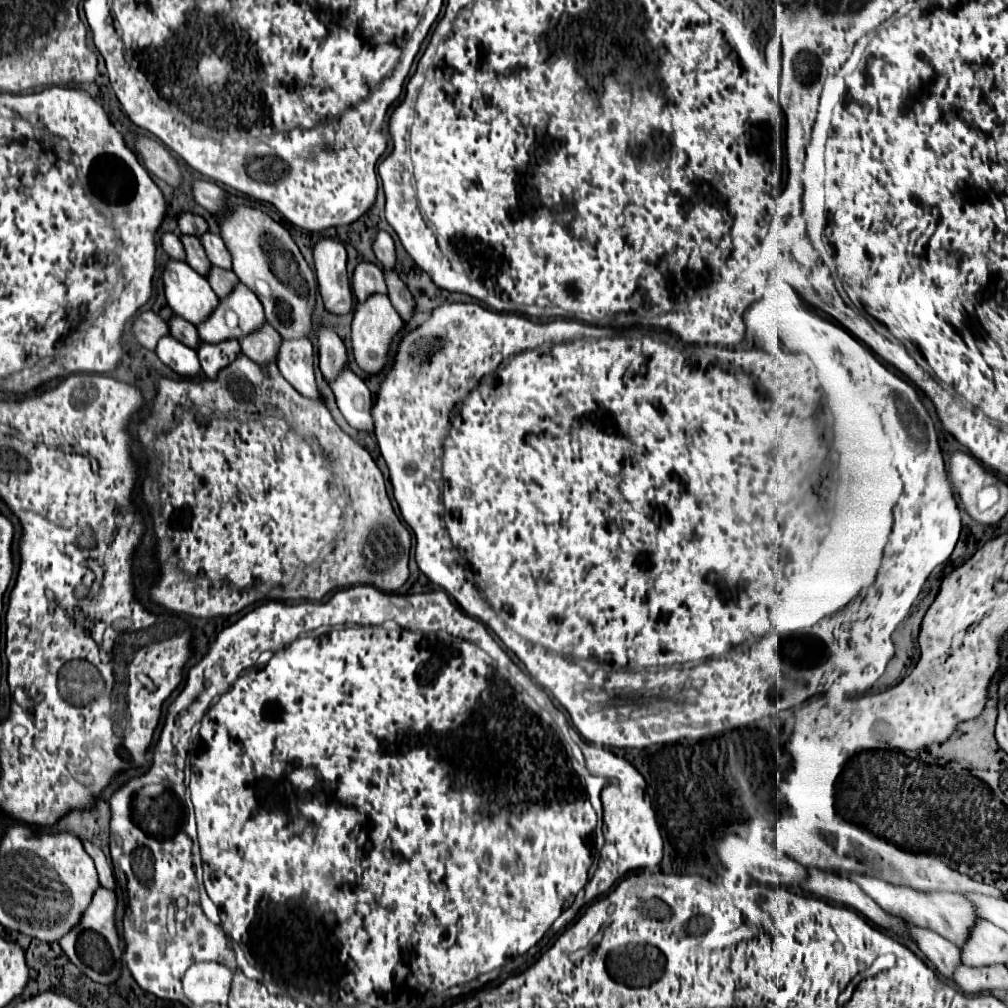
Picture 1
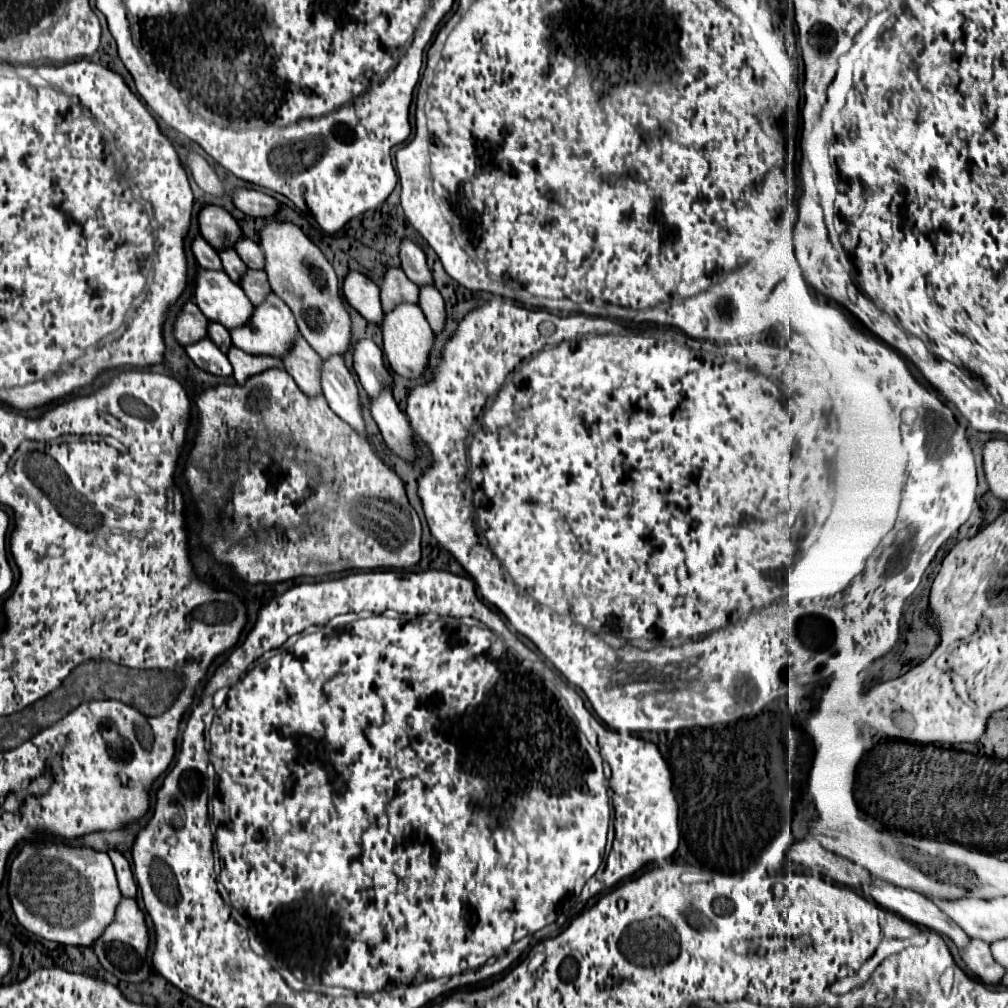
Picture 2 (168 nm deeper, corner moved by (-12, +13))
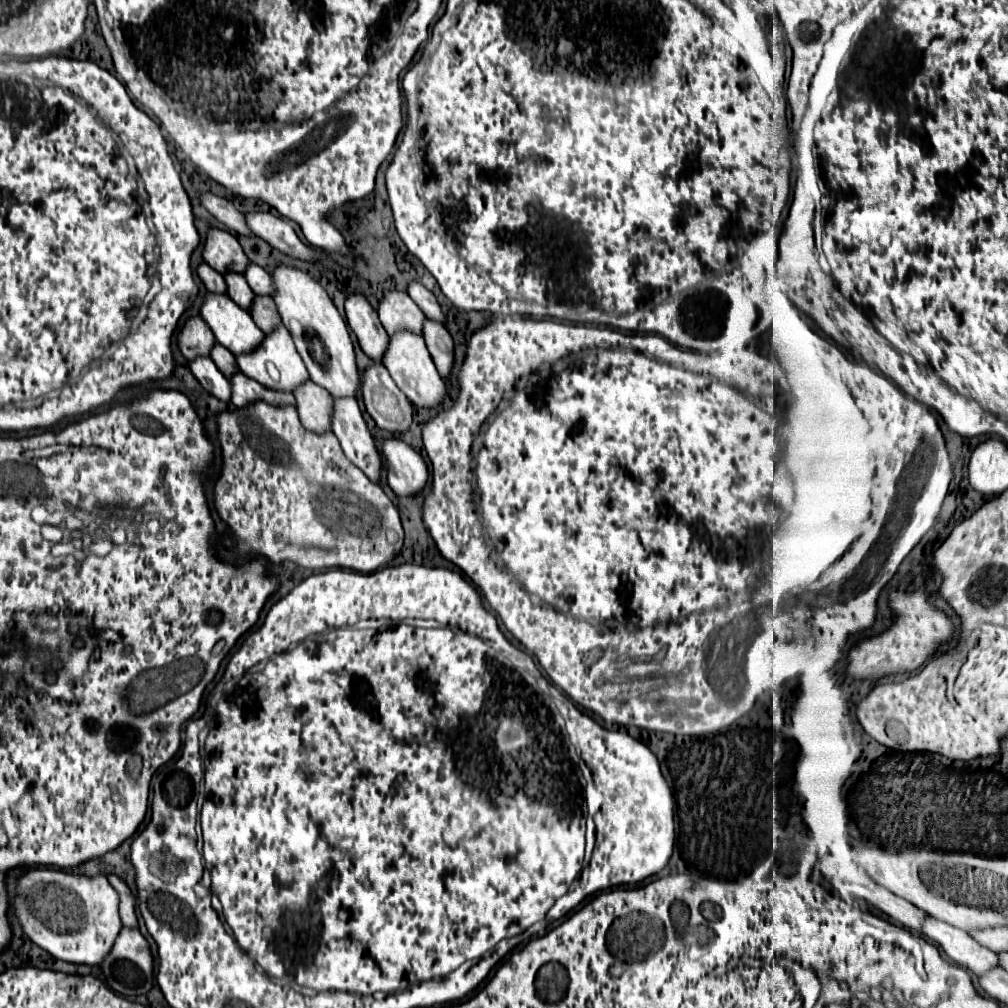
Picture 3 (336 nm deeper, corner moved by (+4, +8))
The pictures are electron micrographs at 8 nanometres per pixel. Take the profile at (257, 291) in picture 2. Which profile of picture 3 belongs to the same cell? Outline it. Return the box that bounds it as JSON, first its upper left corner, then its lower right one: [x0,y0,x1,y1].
[248,295,280,331]

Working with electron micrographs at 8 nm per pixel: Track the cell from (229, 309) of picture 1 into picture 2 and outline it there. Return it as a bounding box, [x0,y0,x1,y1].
[230,294,298,358]

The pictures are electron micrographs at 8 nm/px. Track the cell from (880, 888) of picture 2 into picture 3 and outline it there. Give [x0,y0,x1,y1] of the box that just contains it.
[922,917,998,975]

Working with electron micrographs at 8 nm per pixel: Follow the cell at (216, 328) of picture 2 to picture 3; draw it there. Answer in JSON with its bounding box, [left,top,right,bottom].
[210,343,238,377]

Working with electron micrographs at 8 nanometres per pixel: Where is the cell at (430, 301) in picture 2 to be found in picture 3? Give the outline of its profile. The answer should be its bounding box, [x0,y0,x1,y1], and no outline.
[422,319,454,381]

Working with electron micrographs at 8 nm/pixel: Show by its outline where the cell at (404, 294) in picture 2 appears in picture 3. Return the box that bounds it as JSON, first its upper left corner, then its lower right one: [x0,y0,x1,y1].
[378,289,426,335]

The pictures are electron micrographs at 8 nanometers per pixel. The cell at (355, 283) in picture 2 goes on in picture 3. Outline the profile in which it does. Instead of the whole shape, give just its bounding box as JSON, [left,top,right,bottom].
[344,293,388,361]

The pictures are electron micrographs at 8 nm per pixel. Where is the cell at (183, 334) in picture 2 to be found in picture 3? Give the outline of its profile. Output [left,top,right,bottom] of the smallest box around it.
[178,317,216,361]

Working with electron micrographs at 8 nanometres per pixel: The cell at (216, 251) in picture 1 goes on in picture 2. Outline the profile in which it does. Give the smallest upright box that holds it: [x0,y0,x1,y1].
[236,238,264,270]

